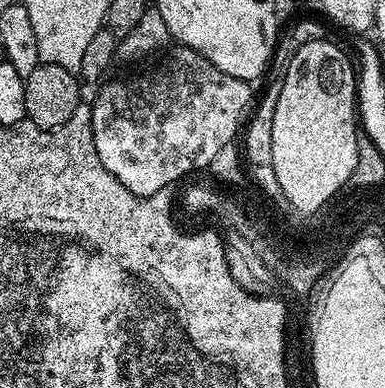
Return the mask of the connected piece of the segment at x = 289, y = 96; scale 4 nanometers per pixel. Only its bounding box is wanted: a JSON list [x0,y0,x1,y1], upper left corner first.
[271,37,359,213]

